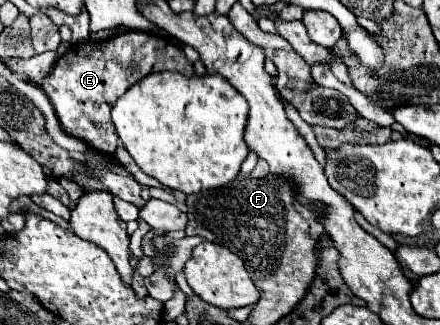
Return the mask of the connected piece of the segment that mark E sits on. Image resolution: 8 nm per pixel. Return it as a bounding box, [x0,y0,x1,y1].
[42,30,192,154]

